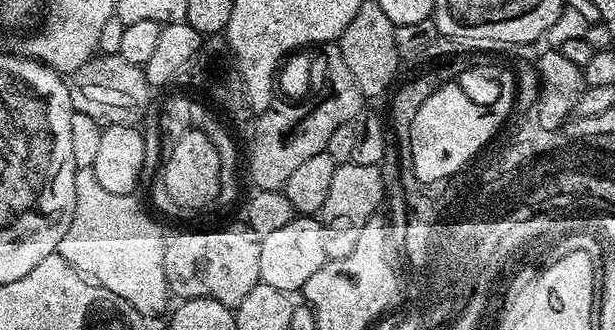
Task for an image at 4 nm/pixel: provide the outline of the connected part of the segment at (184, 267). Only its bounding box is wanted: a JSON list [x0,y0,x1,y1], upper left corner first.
[164,227,260,309]

